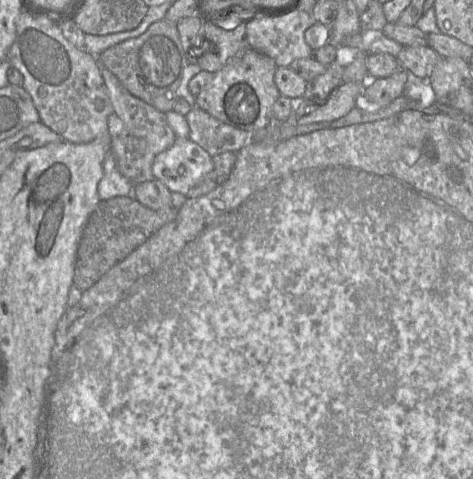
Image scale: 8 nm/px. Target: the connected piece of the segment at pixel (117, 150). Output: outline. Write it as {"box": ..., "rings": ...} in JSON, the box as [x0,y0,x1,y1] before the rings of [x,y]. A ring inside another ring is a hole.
{"box":[100,66,176,185],"rings":[[[100,66],[100,73],[112,104],[112,113],[108,116],[108,132],[111,137],[111,153],[118,170],[133,185],[153,180],[154,158],[170,148],[176,136],[164,113],[131,95],[107,68]]]}

